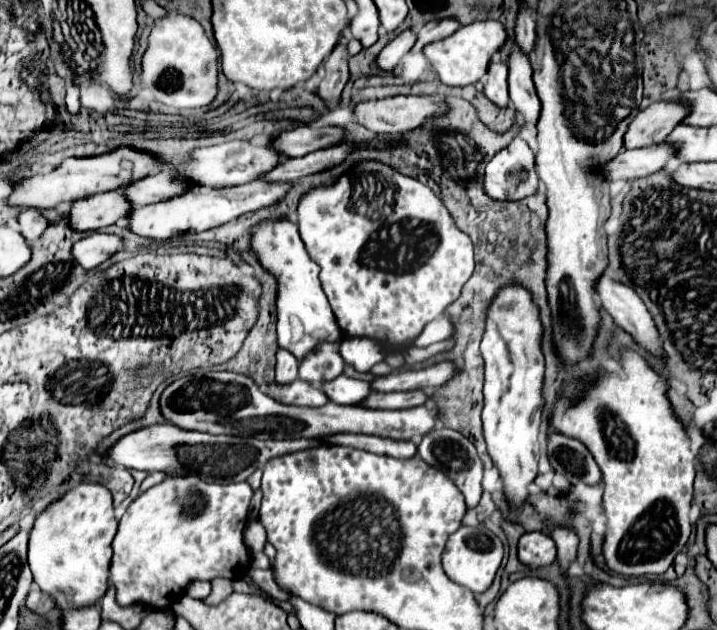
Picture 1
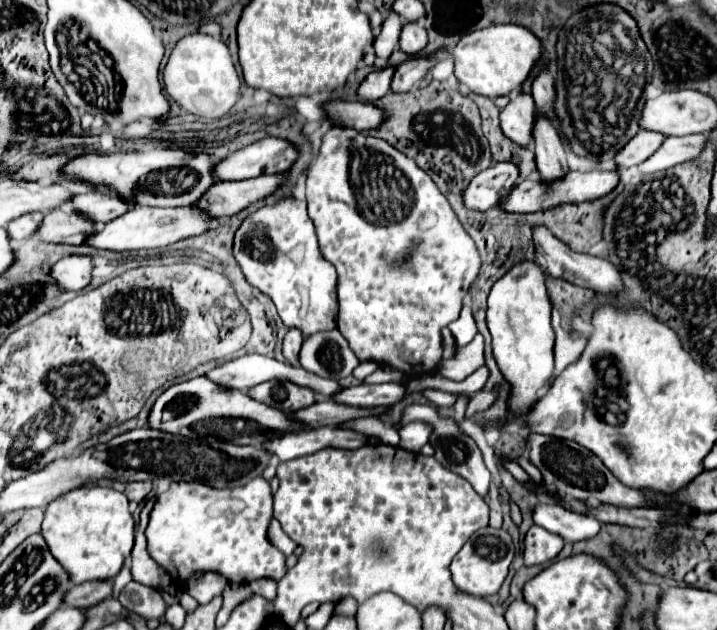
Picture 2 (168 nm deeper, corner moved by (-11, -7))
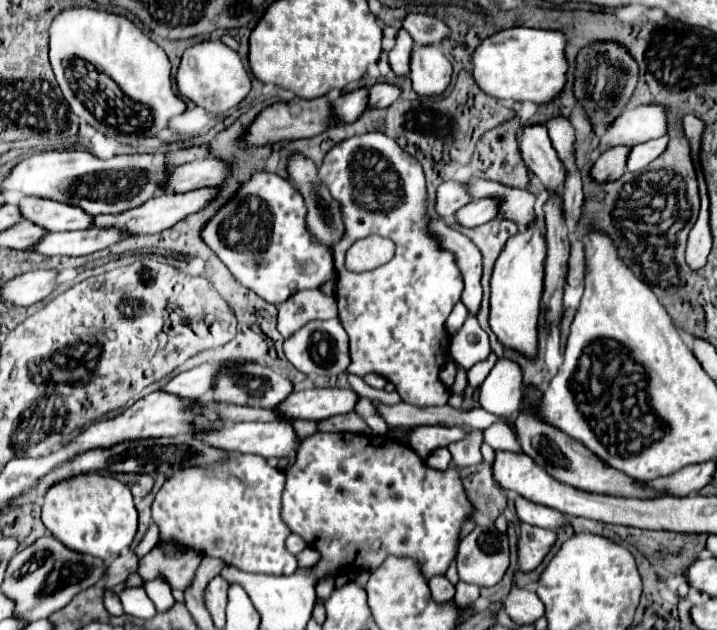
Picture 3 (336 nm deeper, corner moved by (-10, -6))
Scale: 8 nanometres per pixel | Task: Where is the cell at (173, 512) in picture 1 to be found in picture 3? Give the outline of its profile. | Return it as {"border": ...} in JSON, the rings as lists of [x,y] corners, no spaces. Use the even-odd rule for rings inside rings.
{"border":[[[233,455],[223,467],[201,469],[189,467],[185,471],[175,471],[159,489],[153,501],[153,523],[159,527],[159,541],[175,543],[183,547],[197,549],[205,557],[215,557],[231,567],[247,573],[265,575],[291,575],[297,571],[295,555],[285,549],[285,539],[291,531],[279,515],[279,501],[283,491],[283,471],[271,467],[267,459],[259,455]]]}

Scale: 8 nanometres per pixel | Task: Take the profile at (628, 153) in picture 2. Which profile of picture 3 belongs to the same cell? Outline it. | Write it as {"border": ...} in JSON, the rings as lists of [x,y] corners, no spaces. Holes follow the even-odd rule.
{"border":[[[617,145],[617,147],[611,147],[609,151],[605,151],[593,165],[591,169],[591,175],[597,179],[597,181],[615,181],[619,179],[625,169],[627,169],[627,159],[629,159],[629,153],[631,153],[631,147],[625,147],[625,145]]]}

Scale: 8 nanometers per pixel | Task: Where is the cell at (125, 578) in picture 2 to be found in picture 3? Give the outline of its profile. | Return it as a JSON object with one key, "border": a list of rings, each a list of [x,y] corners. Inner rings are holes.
{"border":[[[155,523],[151,524],[140,543],[133,549],[138,558],[149,553],[159,541],[159,529]]]}

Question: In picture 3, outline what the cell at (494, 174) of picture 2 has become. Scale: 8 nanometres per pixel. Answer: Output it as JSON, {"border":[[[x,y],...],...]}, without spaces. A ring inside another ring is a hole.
{"border":[[[445,181],[437,189],[437,213],[449,223],[455,213],[471,203],[471,195],[467,191],[467,183],[463,181]]]}

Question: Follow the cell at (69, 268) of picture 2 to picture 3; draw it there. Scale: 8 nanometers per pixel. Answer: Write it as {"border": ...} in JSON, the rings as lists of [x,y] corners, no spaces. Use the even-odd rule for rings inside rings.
{"border":[[[35,269],[11,279],[11,283],[5,283],[1,287],[1,297],[11,305],[27,307],[49,297],[55,289],[57,289],[57,271]]]}

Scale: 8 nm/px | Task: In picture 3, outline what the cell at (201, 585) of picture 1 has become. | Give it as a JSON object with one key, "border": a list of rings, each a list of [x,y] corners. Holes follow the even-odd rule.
{"border":[[[159,543],[151,553],[147,553],[139,561],[137,573],[145,581],[151,581],[161,573],[173,589],[187,591],[195,579],[195,571],[201,559],[203,557],[195,549]]]}

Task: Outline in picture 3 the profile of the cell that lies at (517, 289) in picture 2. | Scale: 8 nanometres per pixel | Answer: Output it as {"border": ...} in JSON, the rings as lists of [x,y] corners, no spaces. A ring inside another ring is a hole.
{"border":[[[539,221],[533,223],[527,231],[513,235],[503,253],[499,255],[493,275],[491,275],[491,313],[489,325],[497,335],[499,343],[507,349],[521,353],[527,359],[537,359],[539,351],[539,313],[541,313],[541,295],[543,295],[543,259],[545,259],[545,241],[541,235]]]}

